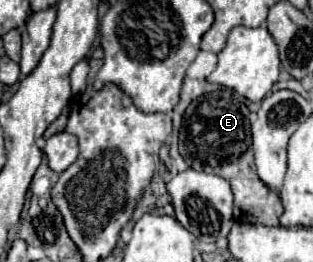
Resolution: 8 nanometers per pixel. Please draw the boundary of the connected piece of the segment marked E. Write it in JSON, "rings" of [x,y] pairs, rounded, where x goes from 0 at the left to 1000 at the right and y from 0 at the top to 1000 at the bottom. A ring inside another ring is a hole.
{"rings":[[[700,340],[629,370],[585,439],[585,485],[572,500],[572,584],[591,622],[623,653],[655,653],[674,668],[700,668],[732,691],[744,744],[751,744],[751,836],[776,851],[834,851],[834,859],[891,859],[891,828],[904,821],[904,775],[879,721],[853,714],[821,653],[815,653],[815,599],[802,561],[802,485],[796,485],[796,416],[776,393],[783,378],[751,355],[744,340]]]}

